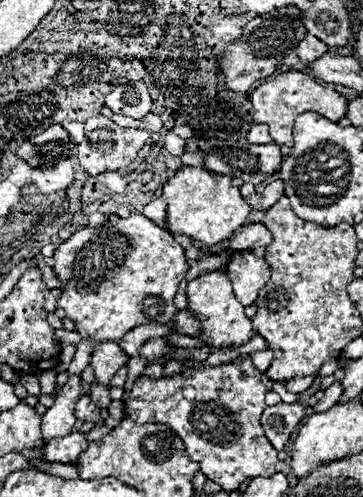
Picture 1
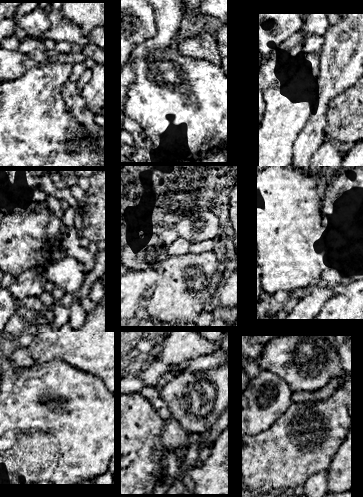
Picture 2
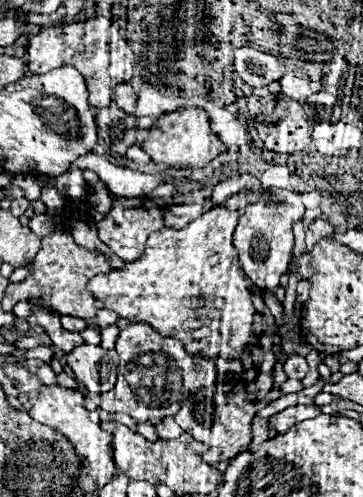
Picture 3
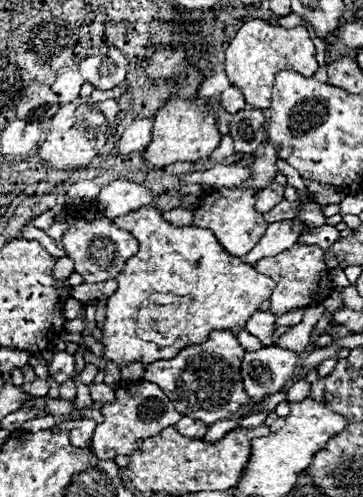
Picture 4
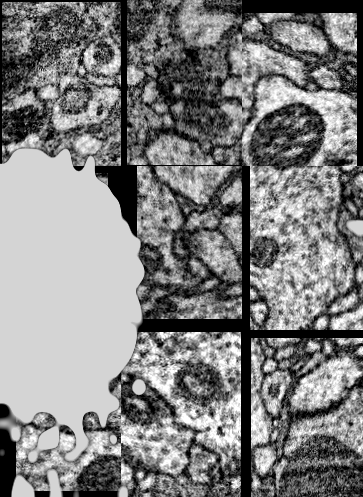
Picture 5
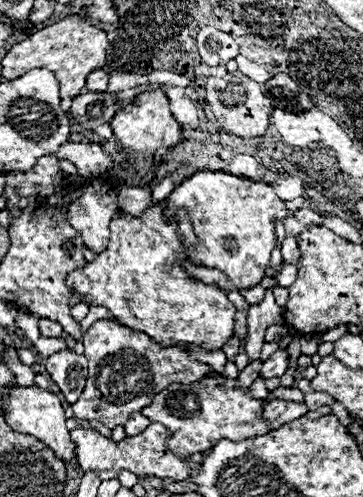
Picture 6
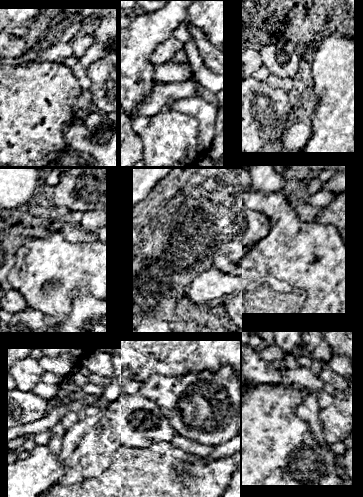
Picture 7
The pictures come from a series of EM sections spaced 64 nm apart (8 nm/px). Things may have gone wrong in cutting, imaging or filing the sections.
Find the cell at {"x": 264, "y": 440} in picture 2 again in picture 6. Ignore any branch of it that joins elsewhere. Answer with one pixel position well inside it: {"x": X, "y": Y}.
{"x": 142, "y": 455}

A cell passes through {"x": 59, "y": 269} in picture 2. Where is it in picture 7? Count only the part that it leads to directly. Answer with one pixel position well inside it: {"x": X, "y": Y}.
{"x": 100, "y": 364}

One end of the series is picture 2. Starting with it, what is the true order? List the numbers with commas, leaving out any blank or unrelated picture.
2, 7, 4, 3, 6, 1, 5

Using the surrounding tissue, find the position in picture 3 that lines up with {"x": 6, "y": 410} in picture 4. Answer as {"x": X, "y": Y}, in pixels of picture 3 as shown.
{"x": 354, "y": 396}

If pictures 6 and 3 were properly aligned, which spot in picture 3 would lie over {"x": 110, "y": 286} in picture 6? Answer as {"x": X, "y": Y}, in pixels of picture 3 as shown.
{"x": 146, "y": 292}

